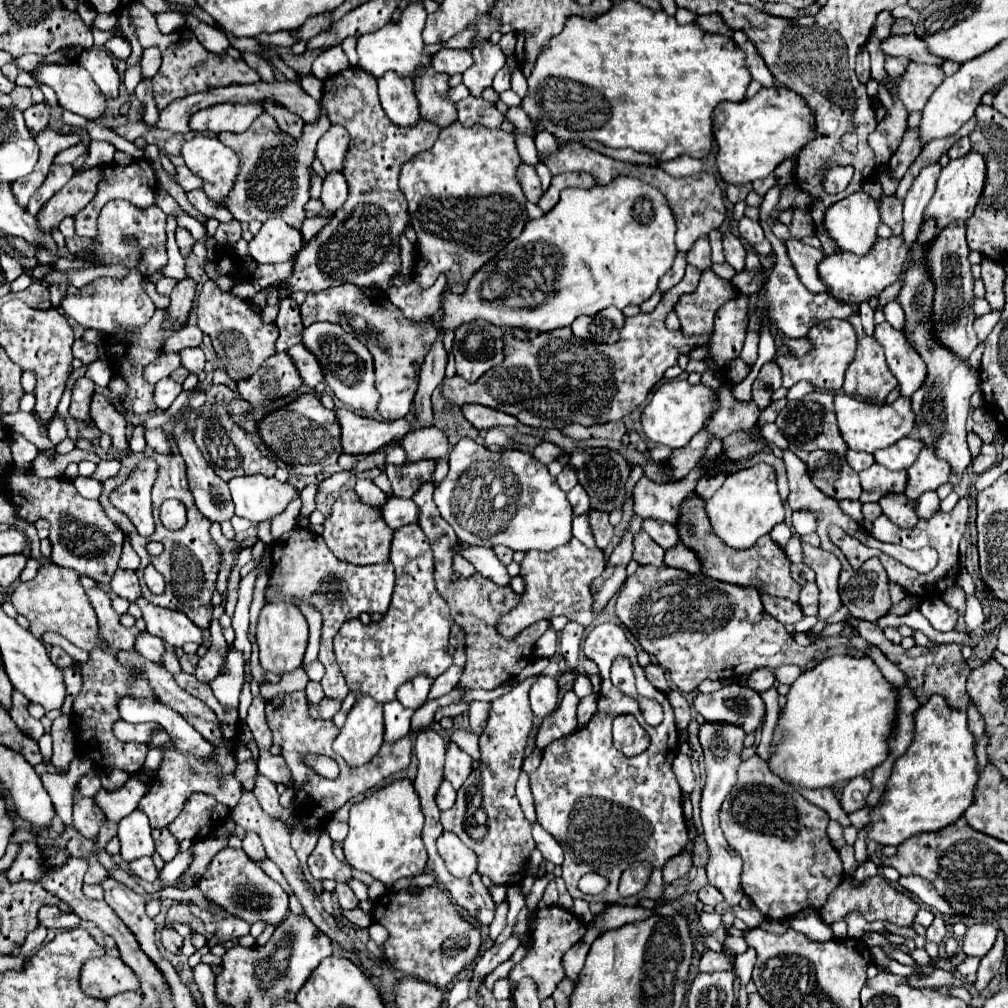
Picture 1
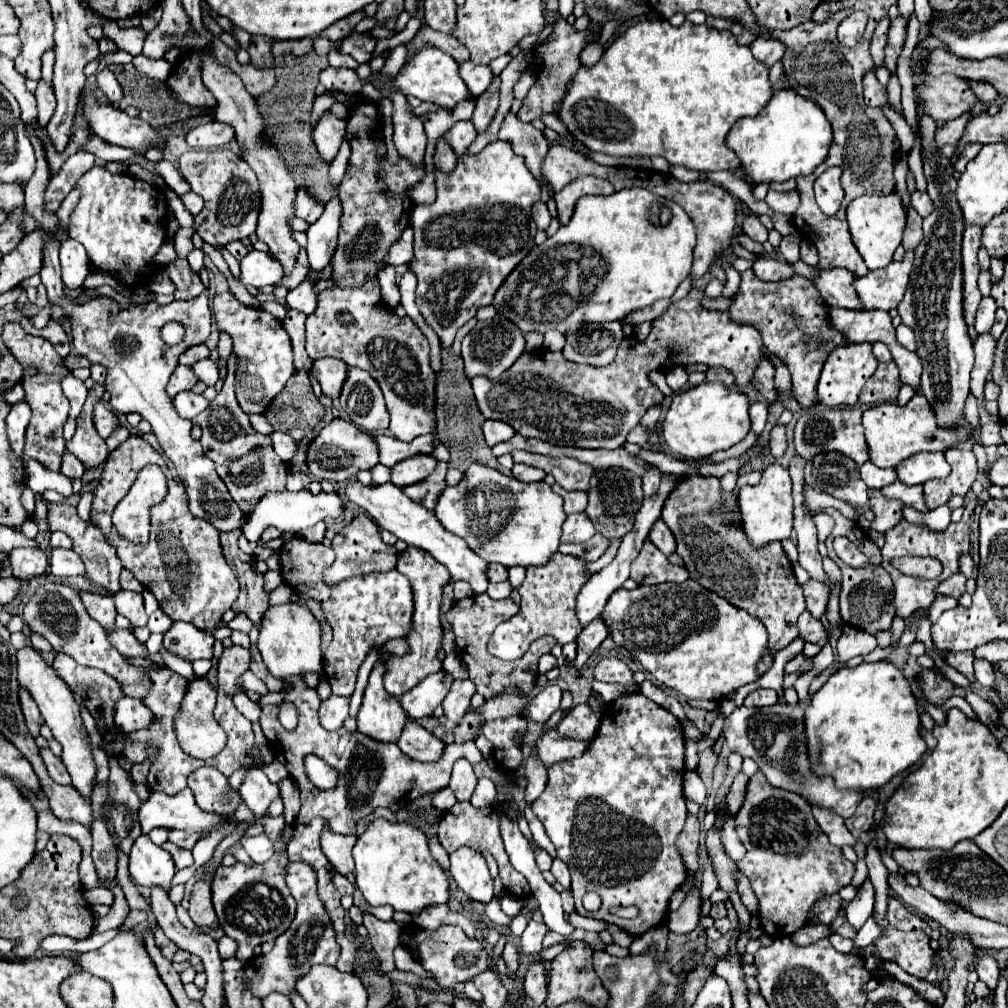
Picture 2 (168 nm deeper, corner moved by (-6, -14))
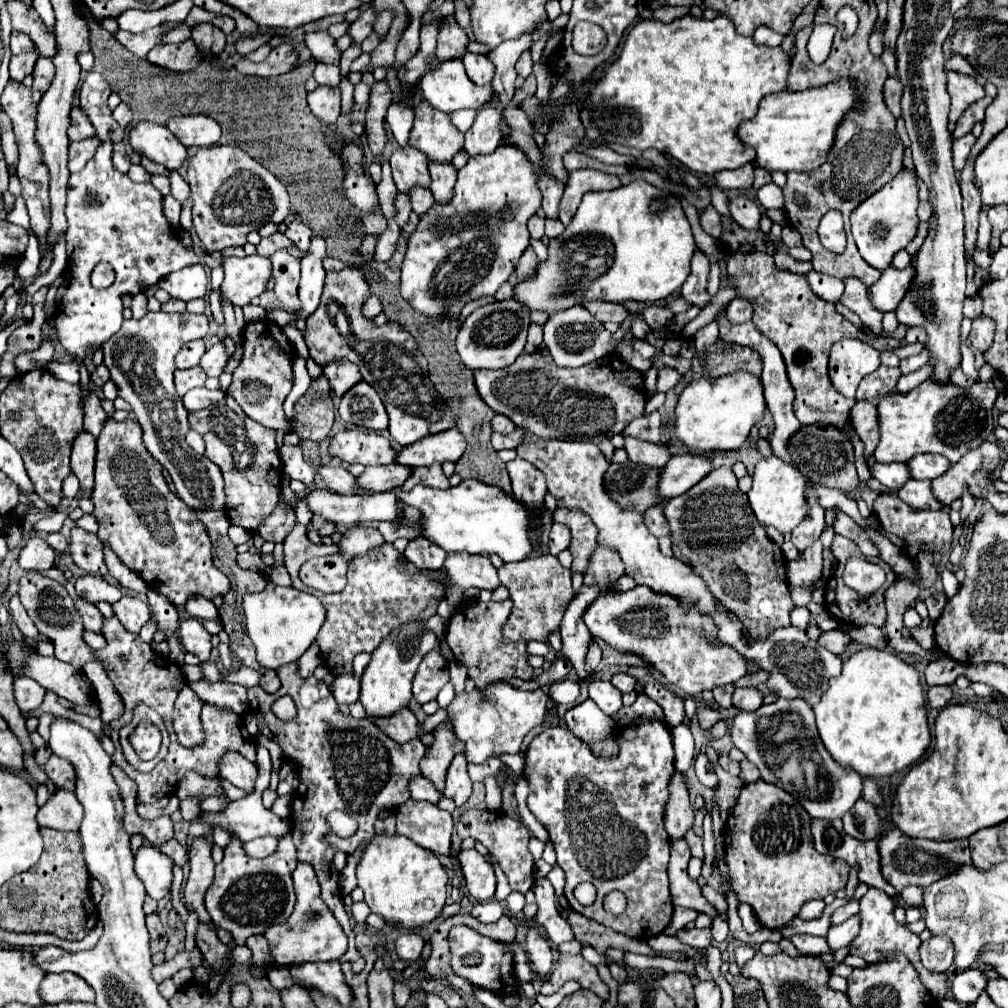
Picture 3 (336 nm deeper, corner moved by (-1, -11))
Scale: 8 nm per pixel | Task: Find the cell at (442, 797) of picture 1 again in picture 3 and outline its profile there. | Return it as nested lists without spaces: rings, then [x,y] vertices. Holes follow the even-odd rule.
[[[414,776],[414,778],[410,778],[410,798],[436,804],[440,800],[440,792],[424,776]]]

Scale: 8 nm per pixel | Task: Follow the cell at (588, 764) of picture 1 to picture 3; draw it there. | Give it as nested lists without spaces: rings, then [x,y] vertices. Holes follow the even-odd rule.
[[[642,720],[638,724],[626,726],[618,734],[620,754],[612,760],[594,756],[590,748],[576,738],[568,728],[546,728],[542,730],[526,750],[524,778],[528,782],[530,794],[526,798],[528,810],[538,818],[538,822],[548,830],[554,850],[558,854],[558,866],[566,874],[564,894],[572,910],[582,916],[596,920],[620,934],[632,938],[652,938],[660,934],[670,924],[673,904],[669,892],[668,858],[670,858],[670,838],[664,830],[664,806],[668,800],[668,782],[674,774],[674,748],[672,734],[666,724],[656,720]],[[580,882],[592,882],[598,890],[598,898],[590,906],[578,904],[574,898],[574,888]],[[612,890],[620,890],[628,906],[620,916],[612,916],[604,910],[604,896]]]

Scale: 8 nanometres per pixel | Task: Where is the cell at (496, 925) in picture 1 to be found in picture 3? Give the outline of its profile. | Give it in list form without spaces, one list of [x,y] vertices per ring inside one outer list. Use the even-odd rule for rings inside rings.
[[[490,856],[490,860],[492,860],[492,864],[494,864],[494,870],[496,870],[496,878],[498,878],[498,888],[496,888],[496,894],[494,894],[494,900],[506,900],[506,896],[512,892],[510,890],[510,884],[508,884],[508,880],[506,880],[506,876],[504,876],[504,872],[500,870],[500,866],[498,866],[498,862],[496,862],[496,858],[494,856]]]

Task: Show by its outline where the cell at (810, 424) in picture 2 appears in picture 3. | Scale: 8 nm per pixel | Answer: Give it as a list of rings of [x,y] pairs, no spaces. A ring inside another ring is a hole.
[[[856,402],[852,408],[852,428],[860,436],[860,440],[866,446],[866,458],[874,454],[874,448],[878,446],[878,412],[876,404],[872,402]]]

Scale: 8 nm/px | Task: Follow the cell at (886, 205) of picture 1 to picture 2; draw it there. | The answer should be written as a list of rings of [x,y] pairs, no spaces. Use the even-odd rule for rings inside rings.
[[[907,207],[907,227],[903,231],[903,247],[907,249],[915,249],[919,245],[919,241],[923,239],[923,231],[921,231],[921,217],[913,211],[913,207]]]

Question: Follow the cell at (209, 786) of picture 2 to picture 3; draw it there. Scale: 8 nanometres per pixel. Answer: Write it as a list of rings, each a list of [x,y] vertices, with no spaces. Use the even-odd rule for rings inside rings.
[[[186,798],[180,802],[180,812],[184,822],[190,822],[194,816],[198,816],[198,804],[200,804],[200,798]]]

